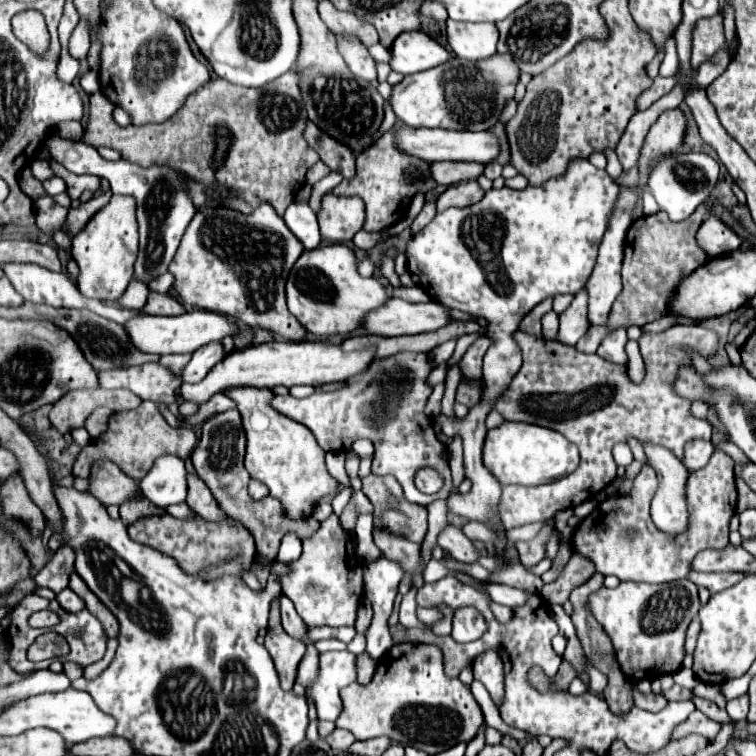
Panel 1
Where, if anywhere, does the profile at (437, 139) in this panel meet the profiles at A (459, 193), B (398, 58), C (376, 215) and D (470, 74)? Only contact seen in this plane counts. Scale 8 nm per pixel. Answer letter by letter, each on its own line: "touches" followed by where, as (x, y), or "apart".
A: apart
B: apart
C: touches (408, 152)
D: touches (445, 128)

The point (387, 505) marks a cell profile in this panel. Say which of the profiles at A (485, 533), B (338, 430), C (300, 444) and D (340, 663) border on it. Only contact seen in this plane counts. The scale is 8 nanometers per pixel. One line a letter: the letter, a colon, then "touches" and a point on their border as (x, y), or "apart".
A: apart
B: touches (401, 488)
C: apart
D: apart

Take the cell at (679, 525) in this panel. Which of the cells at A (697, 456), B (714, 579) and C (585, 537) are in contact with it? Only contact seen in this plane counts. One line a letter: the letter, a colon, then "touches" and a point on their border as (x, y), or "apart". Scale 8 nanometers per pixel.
A: touches (685, 466)
B: apart
C: touches (653, 497)

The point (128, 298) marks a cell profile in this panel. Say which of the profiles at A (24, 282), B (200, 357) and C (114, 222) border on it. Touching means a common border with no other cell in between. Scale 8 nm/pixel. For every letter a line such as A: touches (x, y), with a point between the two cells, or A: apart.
A: touches (128, 308)
B: apart
C: touches (125, 289)

